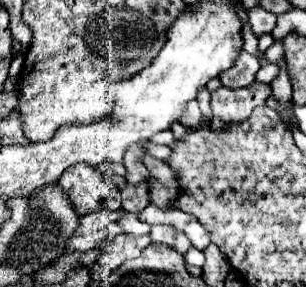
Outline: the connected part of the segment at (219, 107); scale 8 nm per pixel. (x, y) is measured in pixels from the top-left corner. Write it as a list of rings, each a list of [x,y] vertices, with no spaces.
[[[259,82],[237,90],[221,86],[219,90],[211,92],[211,110],[213,110],[213,116],[223,122],[231,122],[231,120],[239,122],[249,118],[253,108],[265,104],[269,94],[271,94],[271,88]]]

